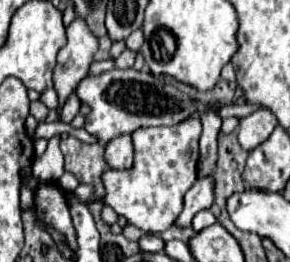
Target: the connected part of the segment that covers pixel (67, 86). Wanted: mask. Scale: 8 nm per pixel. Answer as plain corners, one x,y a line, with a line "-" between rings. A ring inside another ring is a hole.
76,18
66,28
68,42
58,52
56,68
54,68
54,90
58,94
58,112
62,112
62,106
66,104
68,96
76,90
80,80
88,76
88,66
92,62
94,52
98,50
98,40
88,32
84,20

